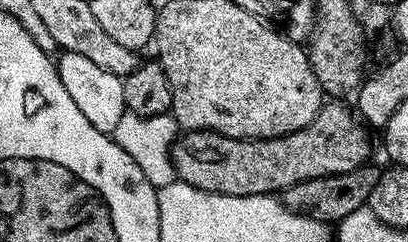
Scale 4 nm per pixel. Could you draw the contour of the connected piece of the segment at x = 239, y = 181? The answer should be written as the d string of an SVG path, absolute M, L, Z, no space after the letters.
M344 104L332 105L336 106L321 106L306 128L281 138L231 138L213 130L181 133L172 147L176 178L199 190L226 196L275 195L299 182L365 165L369 161L365 123L351 109L340 106Z

